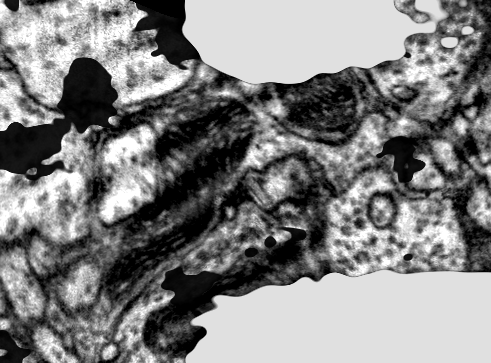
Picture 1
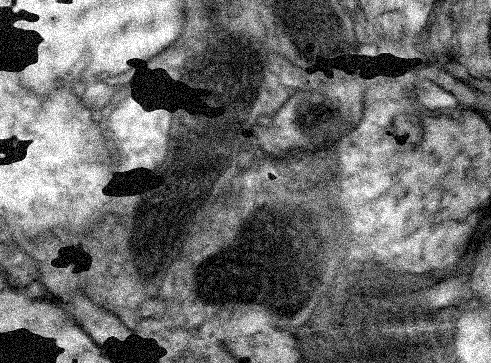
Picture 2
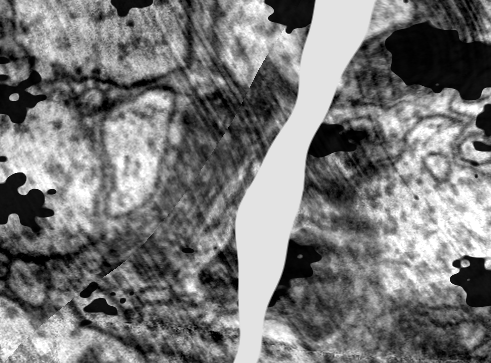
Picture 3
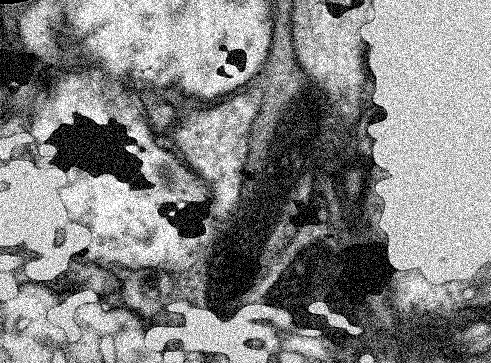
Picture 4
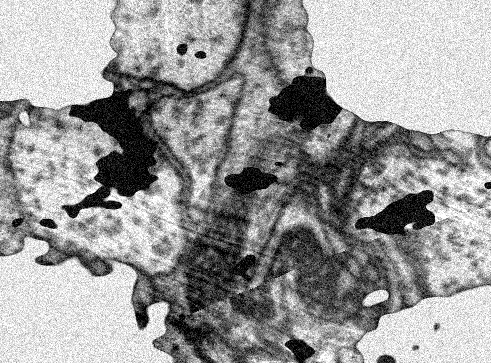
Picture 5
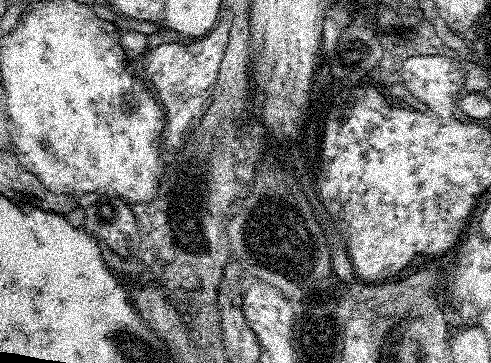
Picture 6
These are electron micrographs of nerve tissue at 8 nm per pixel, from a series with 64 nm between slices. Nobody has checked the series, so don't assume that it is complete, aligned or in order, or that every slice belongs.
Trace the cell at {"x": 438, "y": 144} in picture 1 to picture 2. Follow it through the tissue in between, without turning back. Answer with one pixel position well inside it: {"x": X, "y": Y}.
{"x": 461, "y": 91}

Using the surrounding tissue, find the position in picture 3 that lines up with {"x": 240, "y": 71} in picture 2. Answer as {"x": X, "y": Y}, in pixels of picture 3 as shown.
{"x": 262, "y": 84}

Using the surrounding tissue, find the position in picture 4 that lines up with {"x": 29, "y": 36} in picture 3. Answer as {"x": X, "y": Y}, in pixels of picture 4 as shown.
{"x": 88, "y": 48}

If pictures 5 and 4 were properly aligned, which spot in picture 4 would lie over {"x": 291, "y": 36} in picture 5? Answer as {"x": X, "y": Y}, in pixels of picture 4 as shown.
{"x": 313, "y": 34}

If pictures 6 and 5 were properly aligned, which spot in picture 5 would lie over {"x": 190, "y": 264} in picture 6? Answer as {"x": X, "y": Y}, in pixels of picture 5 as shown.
{"x": 255, "y": 329}

